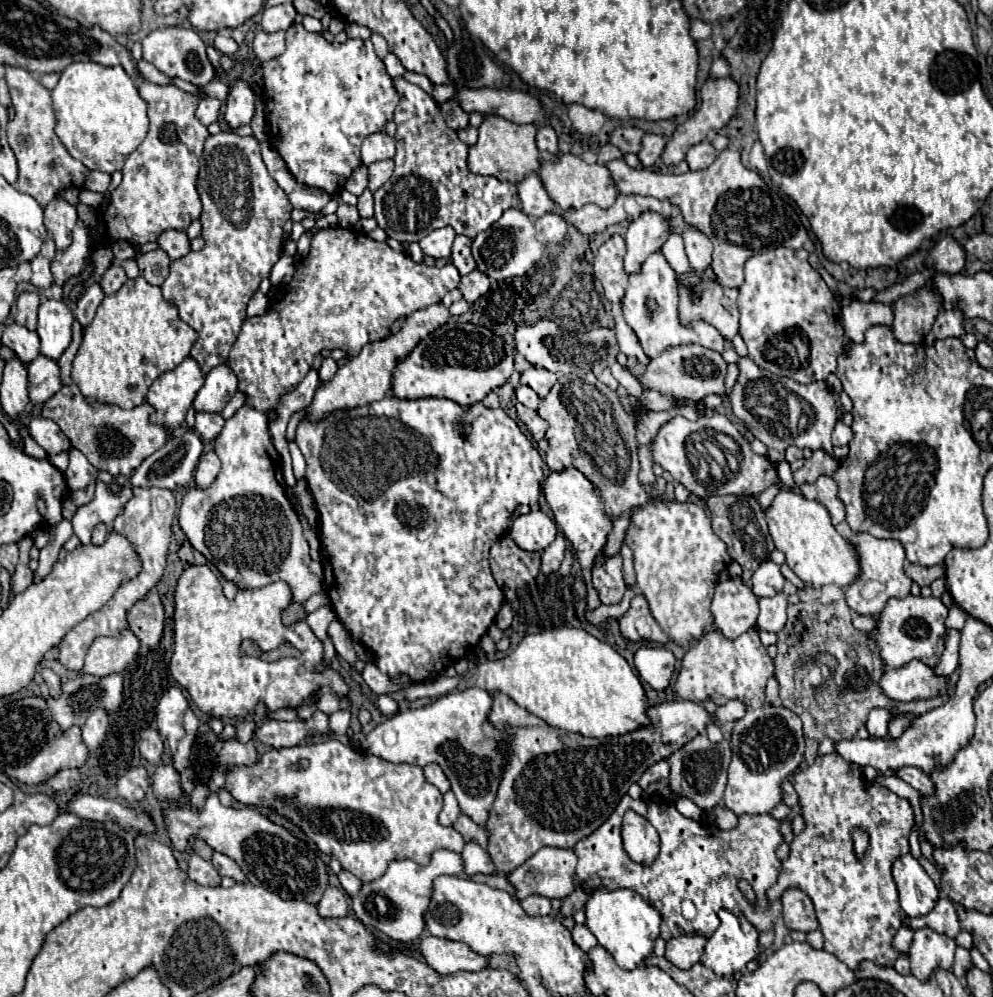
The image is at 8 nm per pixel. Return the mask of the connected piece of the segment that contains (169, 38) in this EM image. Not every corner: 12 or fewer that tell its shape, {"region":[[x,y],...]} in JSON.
{"region":[[158,28],[144,60],[166,76],[206,84],[214,68],[192,28]]}

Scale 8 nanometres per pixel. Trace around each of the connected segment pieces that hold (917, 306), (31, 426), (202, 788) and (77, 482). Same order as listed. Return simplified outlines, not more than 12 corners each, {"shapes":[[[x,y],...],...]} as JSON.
{"shapes":[[[920,288],[892,304],[894,336],[920,342],[932,330],[940,296]],[[42,416],[28,422],[28,434],[48,452],[70,450],[70,440]],[[197,784],[189,797],[192,808],[202,808],[211,792]],[[70,450],[64,478],[72,490],[86,488],[98,470],[80,450]]]}

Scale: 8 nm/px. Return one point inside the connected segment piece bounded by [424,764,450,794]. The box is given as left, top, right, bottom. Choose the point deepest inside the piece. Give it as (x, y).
(434, 775)

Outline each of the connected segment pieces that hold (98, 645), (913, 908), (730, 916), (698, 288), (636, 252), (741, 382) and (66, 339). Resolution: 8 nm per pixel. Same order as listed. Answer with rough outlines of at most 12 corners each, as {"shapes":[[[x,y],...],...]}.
{"shapes":[[[130,630],[90,644],[80,674],[120,674],[136,658]],[[912,854],[894,862],[900,908],[924,916],[940,894]],[[720,910],[704,964],[718,976],[738,972],[760,954],[760,932]],[[680,276],[680,320],[738,334],[738,290]],[[656,212],[634,220],[624,236],[626,274],[668,238],[668,220]],[[738,360],[732,412],[766,444],[826,450],[836,400],[800,384]],[[38,310],[40,354],[56,360],[72,342],[72,310]]]}

